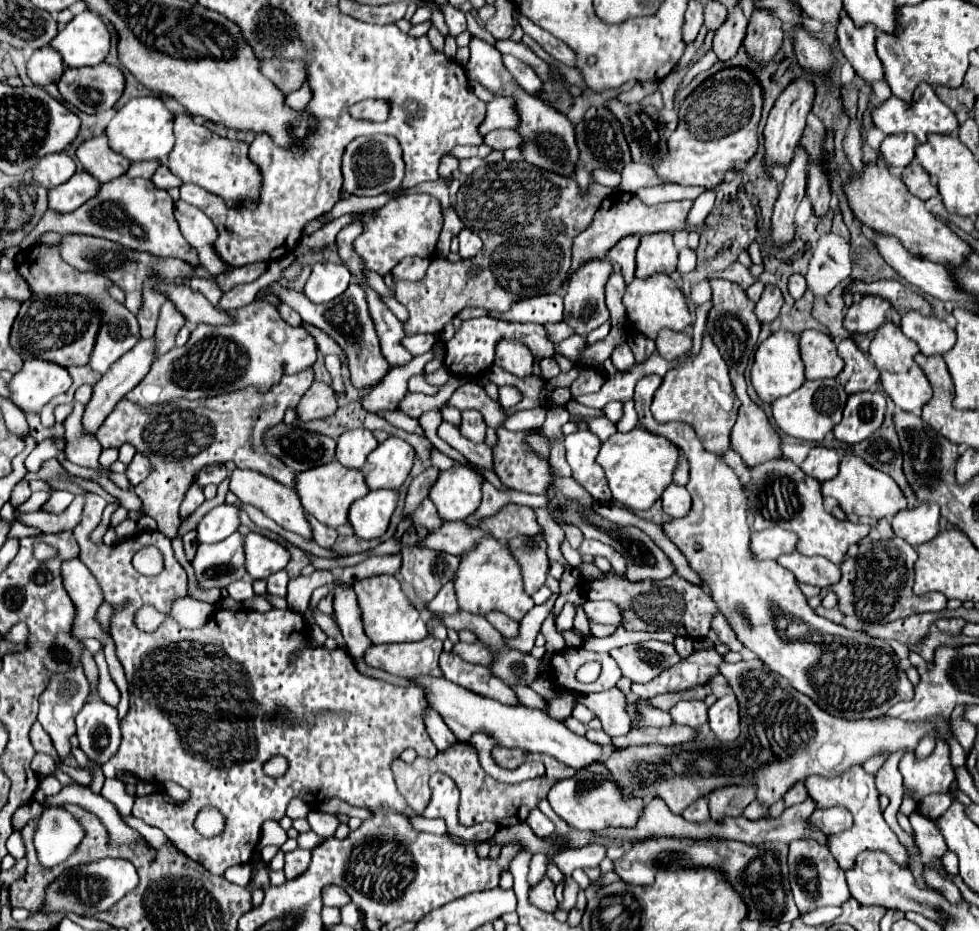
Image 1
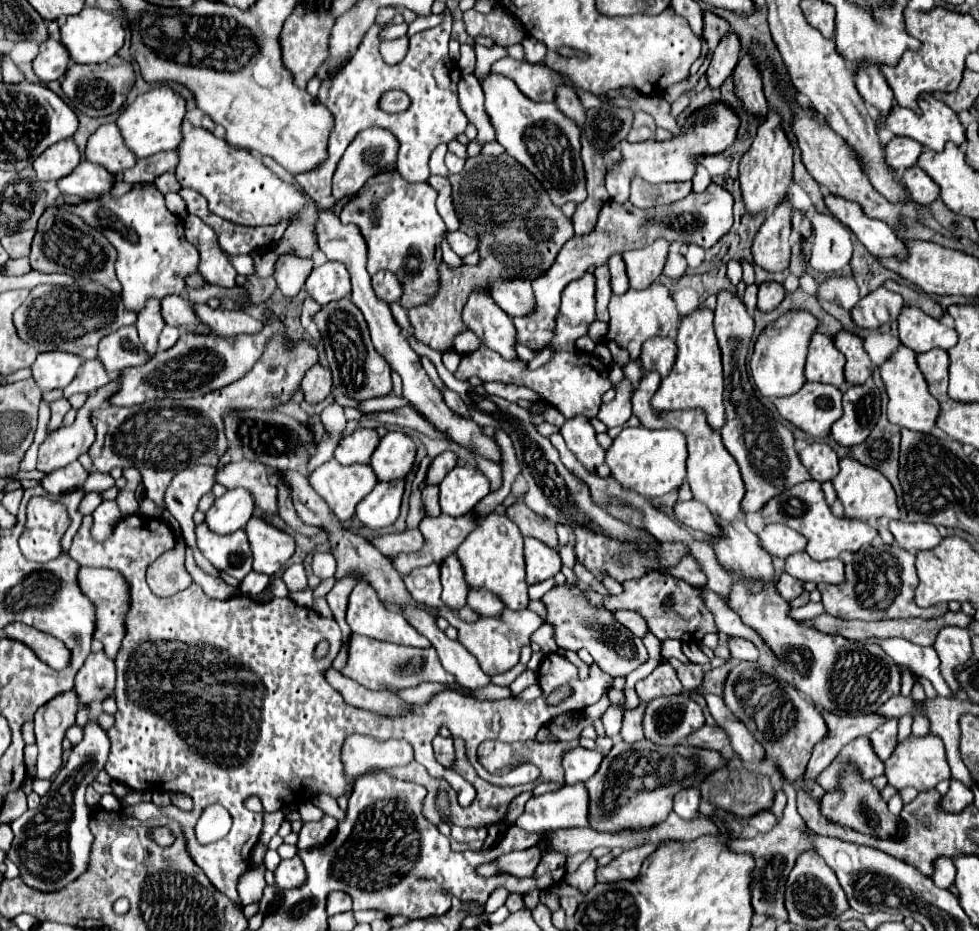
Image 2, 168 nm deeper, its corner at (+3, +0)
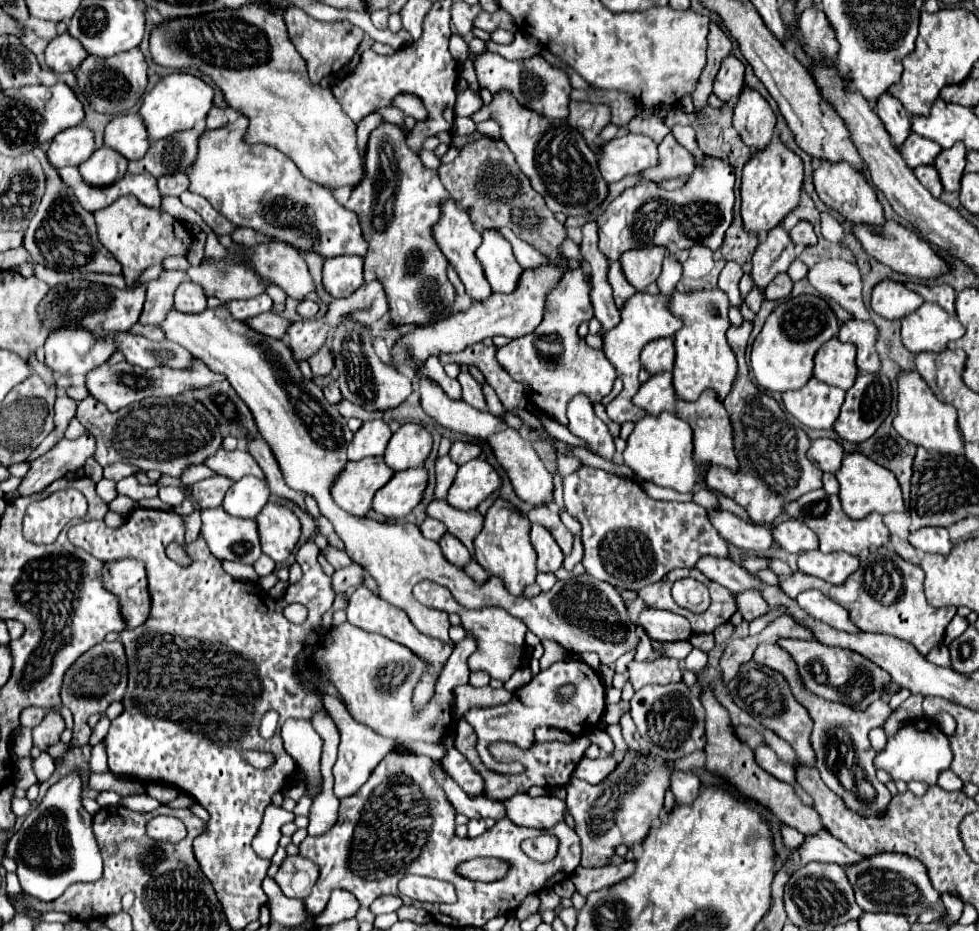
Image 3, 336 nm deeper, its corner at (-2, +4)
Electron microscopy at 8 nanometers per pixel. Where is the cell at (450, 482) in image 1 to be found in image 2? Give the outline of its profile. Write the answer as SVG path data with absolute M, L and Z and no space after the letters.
M455 467L439 487L441 511L451 517L461 517L489 493L489 479L477 467Z

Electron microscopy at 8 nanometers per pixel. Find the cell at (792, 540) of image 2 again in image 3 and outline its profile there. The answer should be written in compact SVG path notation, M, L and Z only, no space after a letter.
M796 519L784 521L772 527L774 545L786 549L788 553L804 553L810 549L818 549L818 537L806 525Z

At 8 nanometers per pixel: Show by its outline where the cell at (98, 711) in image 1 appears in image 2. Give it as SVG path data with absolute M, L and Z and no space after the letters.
M95 721L87 723L83 731L83 741L73 747L67 763L55 775L51 789L47 791L47 795L41 797L41 803L33 811L25 811L19 819L11 823L15 837L5 857L19 867L21 879L35 891L47 893L63 889L79 875L83 875L89 867L93 835L89 831L91 811L85 803L85 789L105 767L109 755L109 741L107 733Z

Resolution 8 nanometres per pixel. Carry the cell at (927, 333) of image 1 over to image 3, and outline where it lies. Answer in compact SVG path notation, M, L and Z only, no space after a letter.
M922 303L902 319L902 343L912 353L942 351L962 335L962 325L934 303Z

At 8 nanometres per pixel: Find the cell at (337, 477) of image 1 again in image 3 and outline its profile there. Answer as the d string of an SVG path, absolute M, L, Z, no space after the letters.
M366 457L360 461L348 461L346 469L338 473L330 487L332 499L338 507L350 515L364 517L372 507L374 493L392 479L394 471L382 457Z

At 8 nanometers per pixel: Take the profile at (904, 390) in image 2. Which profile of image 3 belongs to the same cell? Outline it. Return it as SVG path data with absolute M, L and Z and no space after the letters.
M916 371L898 373L898 413L894 417L894 429L914 445L922 445L932 453L962 455L962 435L956 427L956 409L936 399L932 389Z

